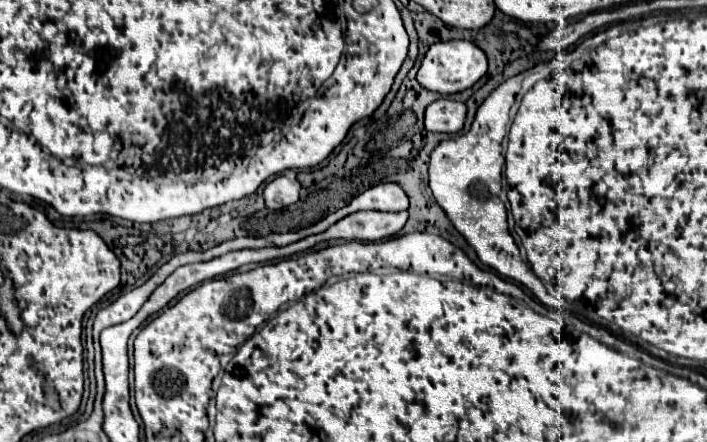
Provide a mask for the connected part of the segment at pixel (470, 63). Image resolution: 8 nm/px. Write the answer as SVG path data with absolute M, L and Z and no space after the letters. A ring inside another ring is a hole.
M440 41L440 43L430 45L428 53L422 59L416 79L420 81L420 85L424 85L430 91L452 95L452 93L472 87L486 71L488 71L486 53L472 41Z

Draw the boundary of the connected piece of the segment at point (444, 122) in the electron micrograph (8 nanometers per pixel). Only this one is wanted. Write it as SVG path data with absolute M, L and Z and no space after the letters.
M438 99L426 107L424 125L428 131L458 133L464 127L466 105L452 99Z

